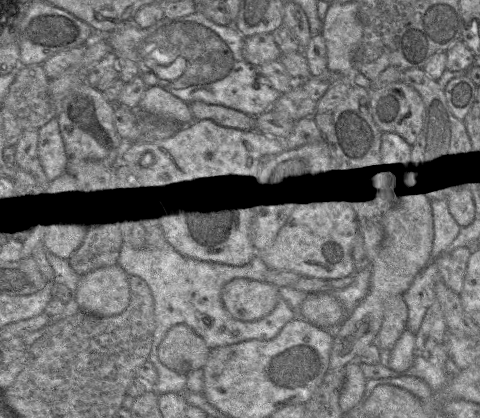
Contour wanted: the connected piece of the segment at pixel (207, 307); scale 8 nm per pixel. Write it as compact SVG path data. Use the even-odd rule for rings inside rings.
M122 243L118 265L128 275L142 278L150 288L154 299L155 330L151 345L149 362L155 367L158 380L151 387L158 394L181 393L185 390L187 373L175 372L167 368L158 358L158 347L168 330L176 324L185 324L195 331L210 348L240 343L246 340L271 340L291 320L298 317L282 298L275 308L263 318L255 321L241 321L233 318L224 308L221 300L223 286L235 278L263 279L251 263L243 266L197 260L183 256L170 244L132 246Z

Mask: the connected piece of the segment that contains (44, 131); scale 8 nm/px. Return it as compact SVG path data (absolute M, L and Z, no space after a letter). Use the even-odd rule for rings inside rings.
M57 117L38 130L38 156L43 171L50 180L56 180L66 171L69 158Z

